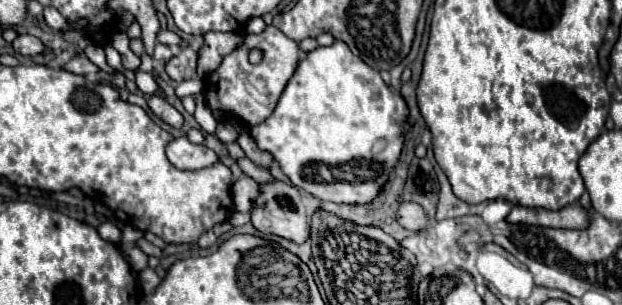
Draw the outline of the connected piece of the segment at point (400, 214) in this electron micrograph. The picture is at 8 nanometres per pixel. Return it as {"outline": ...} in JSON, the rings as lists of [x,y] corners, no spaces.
{"outline":[[[403,202],[397,210],[397,220],[403,228],[407,230],[423,230],[427,224],[427,216],[423,212],[423,208],[415,202]]]}

